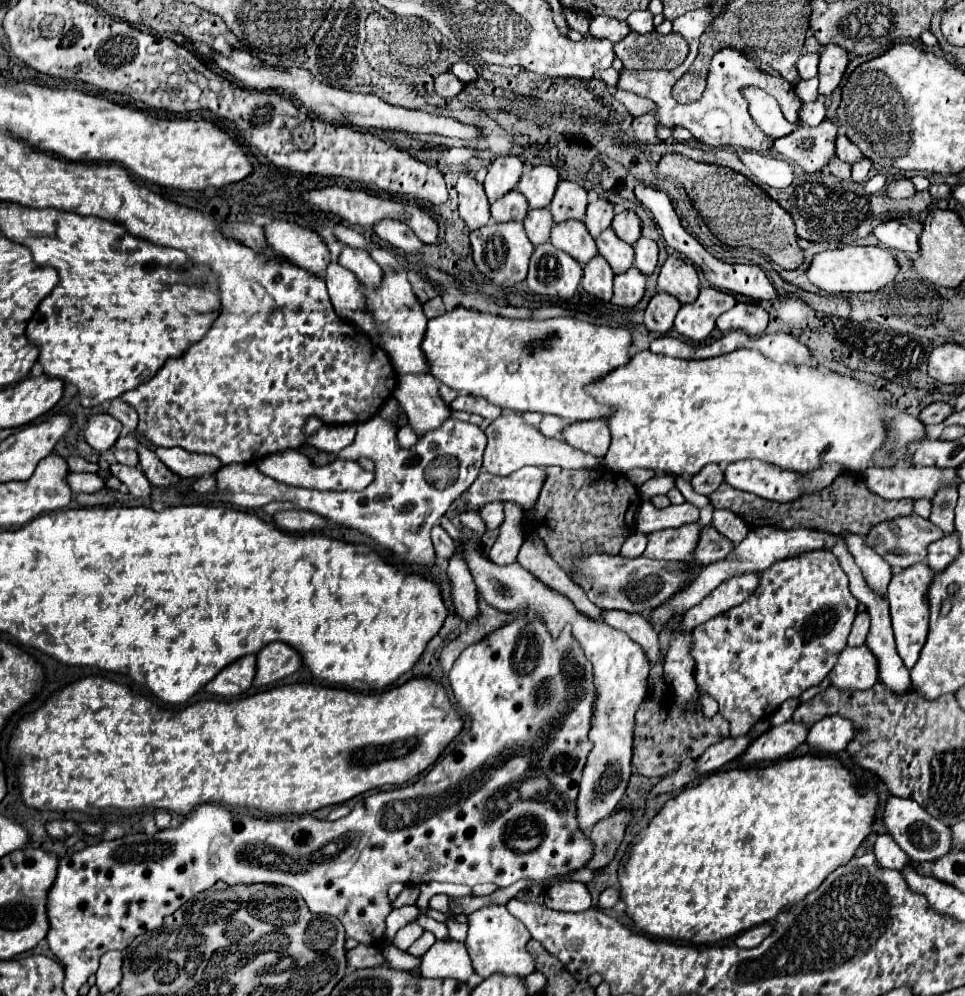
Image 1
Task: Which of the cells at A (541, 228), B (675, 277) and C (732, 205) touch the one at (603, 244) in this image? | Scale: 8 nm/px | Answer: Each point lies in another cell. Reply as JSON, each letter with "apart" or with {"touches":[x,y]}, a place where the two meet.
{"A":"apart","B":"apart","C":"apart"}

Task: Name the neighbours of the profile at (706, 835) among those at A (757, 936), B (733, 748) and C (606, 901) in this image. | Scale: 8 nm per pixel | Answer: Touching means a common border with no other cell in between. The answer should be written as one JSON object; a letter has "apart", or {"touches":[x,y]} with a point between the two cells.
{"A":{"touches":[752,926]},"B":{"touches":[709,773]},"C":{"touches":[620,892]}}

